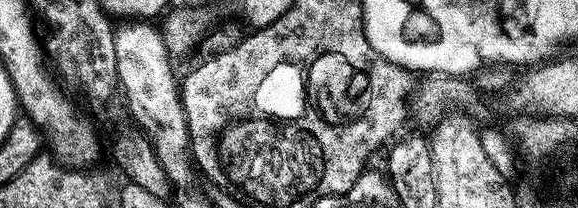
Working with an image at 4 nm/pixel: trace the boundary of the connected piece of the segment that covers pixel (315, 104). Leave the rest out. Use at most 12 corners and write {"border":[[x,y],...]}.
{"border":[[342,47],[302,59],[302,107],[322,127],[368,115],[372,83]]}

